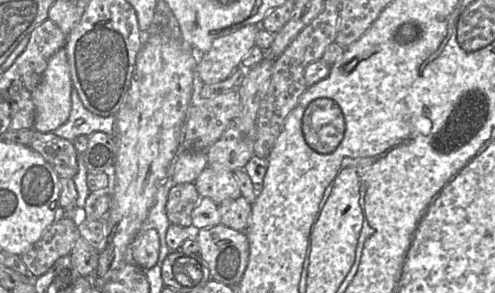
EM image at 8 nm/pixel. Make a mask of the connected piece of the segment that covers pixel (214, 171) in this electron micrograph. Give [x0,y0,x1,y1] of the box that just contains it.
[194,166,242,206]

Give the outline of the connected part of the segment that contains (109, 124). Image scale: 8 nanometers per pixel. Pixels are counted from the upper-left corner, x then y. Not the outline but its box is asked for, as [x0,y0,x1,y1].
[52,88,115,141]

